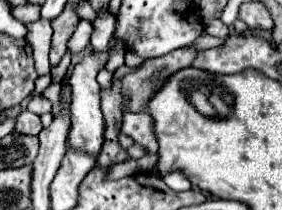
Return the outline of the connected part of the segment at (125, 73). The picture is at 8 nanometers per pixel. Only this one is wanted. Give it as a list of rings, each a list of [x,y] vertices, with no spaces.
[[[202,34],[202,36],[194,42],[194,46],[190,46],[190,48],[180,48],[180,50],[172,50],[172,52],[166,54],[166,56],[150,58],[150,60],[146,60],[146,62],[144,62],[142,66],[138,66],[138,68],[120,66],[120,68],[112,74],[112,84],[114,84],[114,88],[120,90],[120,98],[122,98],[122,100],[128,100],[128,110],[130,110],[130,112],[138,112],[140,108],[146,106],[150,94],[156,92],[158,86],[162,86],[162,84],[166,82],[166,76],[172,76],[174,72],[178,72],[178,68],[190,66],[190,64],[194,62],[194,58],[196,58],[198,52],[204,52],[204,50],[208,50],[208,48],[222,46],[226,40],[228,40],[228,38],[214,38],[214,36]]]

